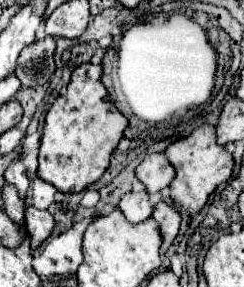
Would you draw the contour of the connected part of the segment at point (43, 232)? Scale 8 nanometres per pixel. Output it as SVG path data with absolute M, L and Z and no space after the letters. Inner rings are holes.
M33 206L25 208L25 228L27 228L27 234L31 238L33 250L37 250L51 236L53 226L55 226L55 220L49 212L37 210Z

